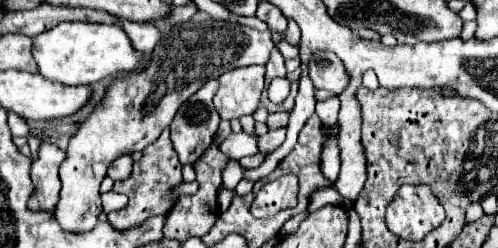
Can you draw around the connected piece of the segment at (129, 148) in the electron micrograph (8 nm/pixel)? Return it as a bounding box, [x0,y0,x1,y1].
[55,16,271,232]

